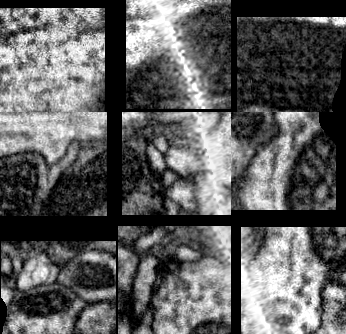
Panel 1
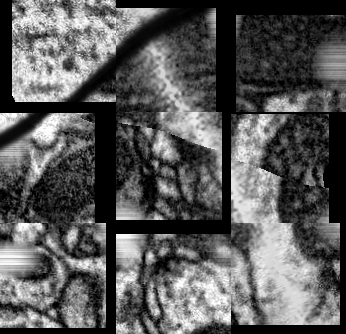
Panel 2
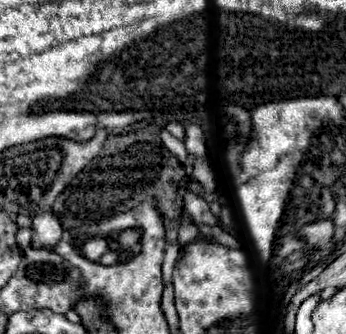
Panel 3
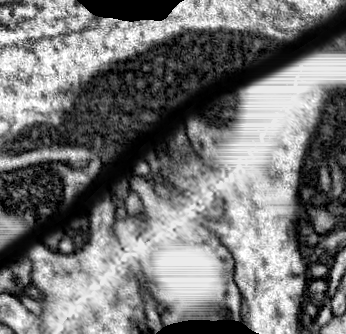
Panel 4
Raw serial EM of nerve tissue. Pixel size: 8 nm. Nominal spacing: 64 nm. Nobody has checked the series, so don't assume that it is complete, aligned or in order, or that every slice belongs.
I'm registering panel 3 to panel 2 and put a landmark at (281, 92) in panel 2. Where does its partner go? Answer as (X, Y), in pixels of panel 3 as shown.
(276, 106)

